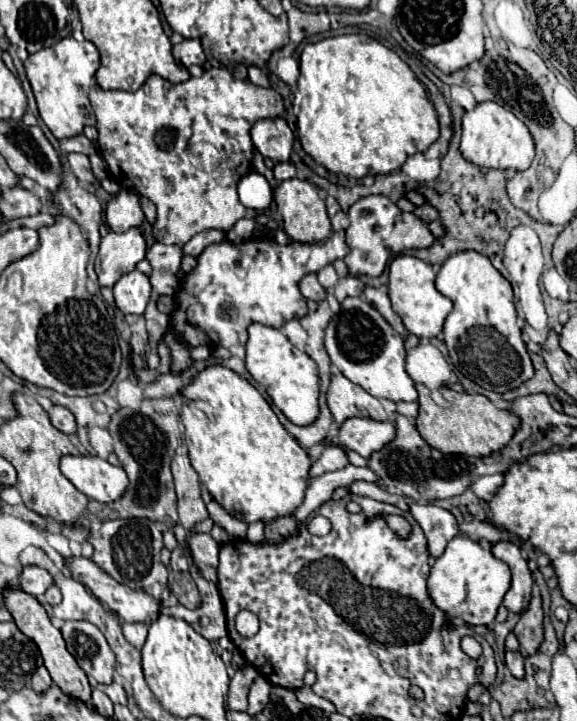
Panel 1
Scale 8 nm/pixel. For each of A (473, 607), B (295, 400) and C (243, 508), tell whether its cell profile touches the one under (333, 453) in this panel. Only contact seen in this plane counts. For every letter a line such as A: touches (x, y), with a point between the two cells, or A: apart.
A: apart
B: apart
C: touches (309, 470)

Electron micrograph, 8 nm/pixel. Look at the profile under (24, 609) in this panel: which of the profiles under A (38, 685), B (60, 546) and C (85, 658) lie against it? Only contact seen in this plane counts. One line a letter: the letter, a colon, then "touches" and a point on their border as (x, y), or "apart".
A: touches (49, 673)
B: apart
C: touches (73, 655)

